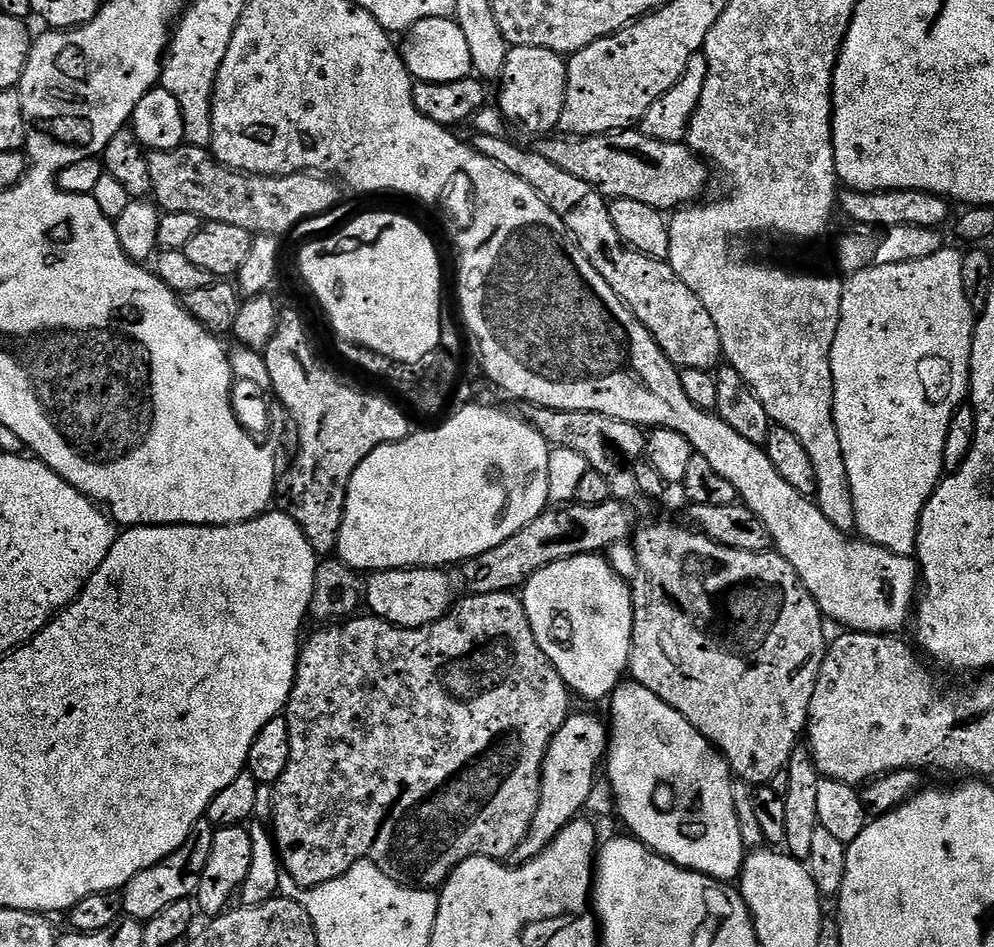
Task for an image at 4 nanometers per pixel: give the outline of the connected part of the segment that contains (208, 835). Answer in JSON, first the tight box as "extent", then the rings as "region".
{"extent":[122,819,214,922],"region":[[[207,819],[200,820],[188,835],[188,840],[174,854],[170,854],[162,862],[149,868],[143,868],[122,890],[124,898],[124,916],[133,920],[146,922],[166,906],[174,906],[174,902],[182,902],[195,897],[198,886],[202,882],[202,870],[206,870],[206,862],[210,862],[210,846],[214,846],[214,829]]]}

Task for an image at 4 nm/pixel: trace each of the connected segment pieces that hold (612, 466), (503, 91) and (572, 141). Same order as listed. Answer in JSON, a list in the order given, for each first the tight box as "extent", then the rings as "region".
[{"extent":[526,406,647,502],"region":[[[535,406],[527,409],[526,419],[546,438],[549,445],[566,450],[574,450],[586,458],[589,469],[602,474],[610,486],[613,499],[621,502],[632,502],[637,499],[638,489],[636,487],[635,475],[624,476],[624,464],[620,457],[634,462],[643,457],[647,449],[647,437],[639,425],[624,423],[621,420],[612,420],[609,416],[594,414],[593,412],[571,412],[570,410],[554,410],[553,408],[537,408]]]},{"extent":[498,46,568,138],"region":[[[538,46],[509,47],[504,75],[500,77],[498,84],[501,86],[498,107],[509,129],[516,131],[517,128],[522,135],[536,136],[535,138],[547,137],[559,129],[564,105],[564,88],[568,85],[568,65],[561,53],[542,50]]]},{"extent":[538,130,709,210],"region":[[[639,130],[605,132],[603,136],[552,139],[556,138],[539,141],[538,151],[542,158],[554,162],[554,166],[562,166],[562,170],[574,174],[574,178],[582,178],[582,182],[590,182],[590,186],[594,186],[594,190],[601,192],[609,201],[634,198],[634,202],[646,202],[646,206],[679,210],[695,205],[708,188],[709,165],[684,142],[665,144]]]}]

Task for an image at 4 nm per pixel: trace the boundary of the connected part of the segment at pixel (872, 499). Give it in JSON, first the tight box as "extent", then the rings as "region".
{"extent":[832,246,977,557],"region":[[[951,246],[940,249],[938,254],[930,254],[930,258],[922,258],[918,262],[898,262],[894,266],[878,266],[877,268],[867,268],[861,272],[853,272],[843,281],[844,293],[842,294],[842,310],[840,311],[840,321],[838,322],[838,334],[834,334],[834,346],[832,347],[832,381],[834,382],[834,422],[838,430],[838,439],[842,441],[842,458],[846,458],[846,474],[850,474],[850,490],[854,494],[854,514],[856,515],[855,531],[870,544],[877,544],[886,550],[890,550],[899,556],[915,557],[916,535],[918,526],[922,518],[922,510],[926,502],[934,494],[934,490],[939,486],[942,477],[945,475],[944,463],[942,462],[942,450],[946,450],[946,430],[950,430],[950,422],[954,414],[960,409],[970,396],[970,385],[972,383],[972,339],[976,329],[977,314],[973,312],[970,302],[966,300],[965,291],[962,284],[962,262],[963,255],[955,252]]]}

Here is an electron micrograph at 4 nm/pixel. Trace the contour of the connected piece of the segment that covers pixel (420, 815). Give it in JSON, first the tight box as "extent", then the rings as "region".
{"extent":[270,591,570,890],"region":[[[515,591],[482,594],[481,596],[469,595],[467,599],[462,601],[461,604],[459,601],[452,611],[447,612],[438,622],[427,624],[421,628],[399,628],[393,624],[387,624],[384,620],[379,620],[374,615],[360,614],[355,618],[321,627],[324,628],[321,632],[316,632],[309,640],[307,637],[303,641],[300,658],[296,662],[296,680],[292,683],[292,693],[286,709],[288,725],[290,726],[290,762],[286,766],[286,774],[282,774],[282,778],[278,778],[278,782],[271,789],[272,824],[270,823],[270,831],[276,841],[276,850],[280,854],[283,871],[301,888],[316,888],[319,884],[325,884],[342,874],[346,874],[346,870],[350,870],[360,860],[368,860],[370,863],[379,866],[390,878],[394,878],[399,884],[404,884],[408,888],[436,890],[443,885],[444,881],[448,879],[448,875],[458,865],[466,862],[466,858],[485,856],[491,860],[503,861],[505,858],[510,858],[514,854],[514,850],[518,850],[522,838],[526,838],[526,834],[530,830],[530,822],[534,822],[534,810],[538,810],[542,762],[546,758],[546,750],[550,746],[554,734],[558,734],[558,730],[562,730],[562,726],[569,718],[568,699],[570,699],[570,693],[564,685],[562,674],[558,674],[558,670],[554,670],[550,658],[546,658],[546,654],[542,654],[542,646],[538,646],[538,638],[534,638],[534,630],[530,630],[530,618],[526,618],[523,599]]]}

